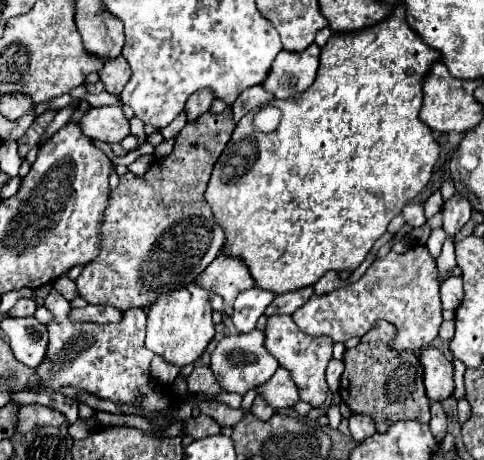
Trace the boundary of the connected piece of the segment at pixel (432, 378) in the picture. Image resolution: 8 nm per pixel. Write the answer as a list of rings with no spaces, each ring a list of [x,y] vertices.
[[[433,346],[419,354],[423,366],[423,384],[429,400],[447,400],[453,394],[453,364],[445,354]]]

